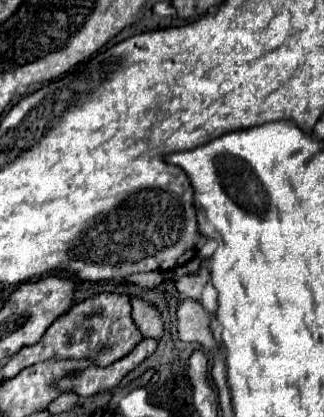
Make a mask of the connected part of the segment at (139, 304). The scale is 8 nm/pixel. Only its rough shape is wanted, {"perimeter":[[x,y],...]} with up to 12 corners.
{"perimeter":[[131,296],[133,320],[145,338],[161,340],[163,320],[155,304]]}

